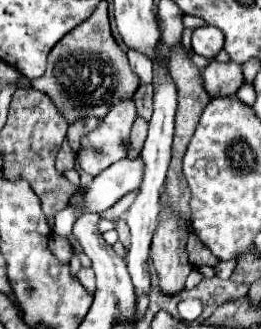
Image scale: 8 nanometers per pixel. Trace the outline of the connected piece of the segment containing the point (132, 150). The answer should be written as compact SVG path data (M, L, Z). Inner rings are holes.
M135 119L133 129L131 129L131 147L127 151L129 159L135 159L141 155L141 149L143 149L145 137L147 137L147 127L149 127L149 123L145 119Z

